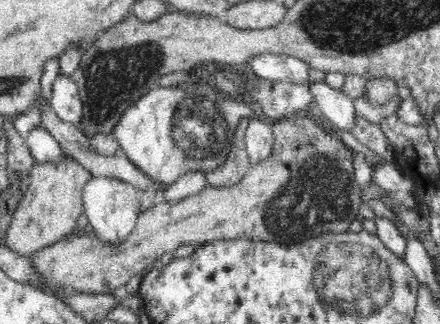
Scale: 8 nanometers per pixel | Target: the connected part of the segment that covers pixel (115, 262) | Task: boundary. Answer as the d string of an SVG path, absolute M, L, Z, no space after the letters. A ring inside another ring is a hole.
M308 113L272 121L272 130L275 141L271 155L264 162L253 164L236 185L211 187L205 184L195 195L175 203L159 201L152 208L141 210L134 230L121 243L104 244L104 240L86 229L81 233L68 233L54 244L28 256L38 269L42 290L55 294L60 287L64 287L76 293L113 293L118 286L127 285L132 276L143 274L149 267L158 264L164 252L174 251L182 245L196 246L212 240L258 239L290 246L319 237L324 241L324 234L347 232L350 222L358 216L363 199L353 170L352 149L325 132L319 118Z

